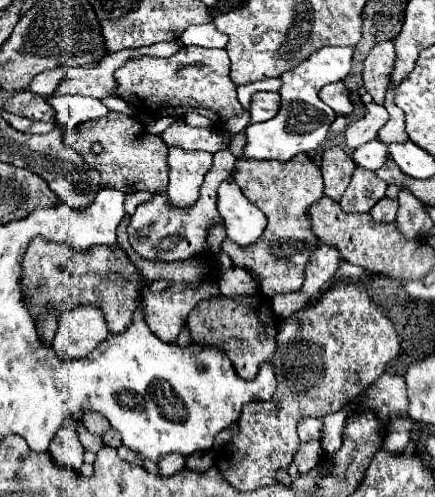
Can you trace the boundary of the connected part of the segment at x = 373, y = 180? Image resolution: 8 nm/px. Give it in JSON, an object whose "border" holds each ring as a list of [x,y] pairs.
{"border":[[[357,168],[343,198],[339,200],[345,212],[369,212],[381,198],[385,198],[387,184],[373,172]]]}

